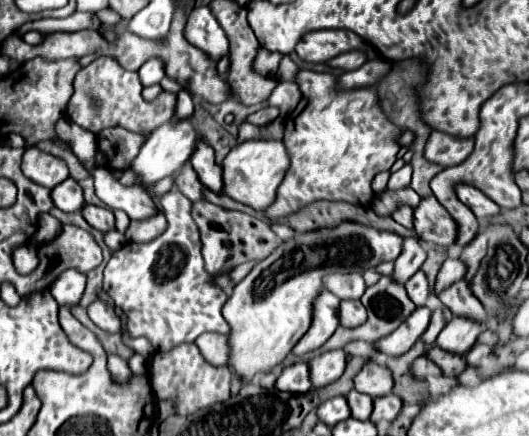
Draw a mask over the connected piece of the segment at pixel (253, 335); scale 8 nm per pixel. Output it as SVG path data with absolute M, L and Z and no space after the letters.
M345 220L333 228L319 228L283 242L273 254L259 262L235 288L223 306L223 318L231 326L229 366L241 380L257 372L269 372L285 360L299 338L309 330L313 302L325 288L323 278L337 272L363 272L401 254L399 234L377 230L361 222Z

